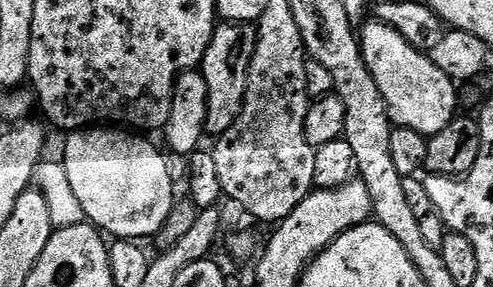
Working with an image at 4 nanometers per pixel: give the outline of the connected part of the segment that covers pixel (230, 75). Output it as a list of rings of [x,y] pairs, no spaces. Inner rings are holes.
[[[234,23],[220,24],[211,37],[201,66],[205,87],[209,87],[206,128],[208,134],[218,135],[229,131],[229,127],[233,127],[245,99],[245,91],[249,83],[249,67],[258,38],[259,30],[254,24],[236,25]]]

